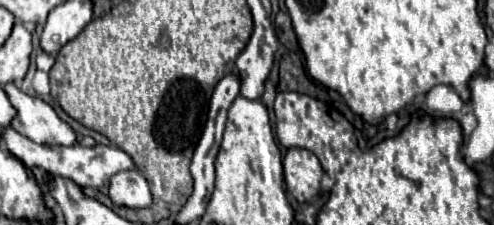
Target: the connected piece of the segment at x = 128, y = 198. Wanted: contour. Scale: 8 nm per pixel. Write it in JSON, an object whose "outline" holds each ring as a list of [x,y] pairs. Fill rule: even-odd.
{"outline":[[[134,170],[118,172],[110,178],[110,198],[114,204],[128,208],[146,208],[152,204],[148,180]]]}

